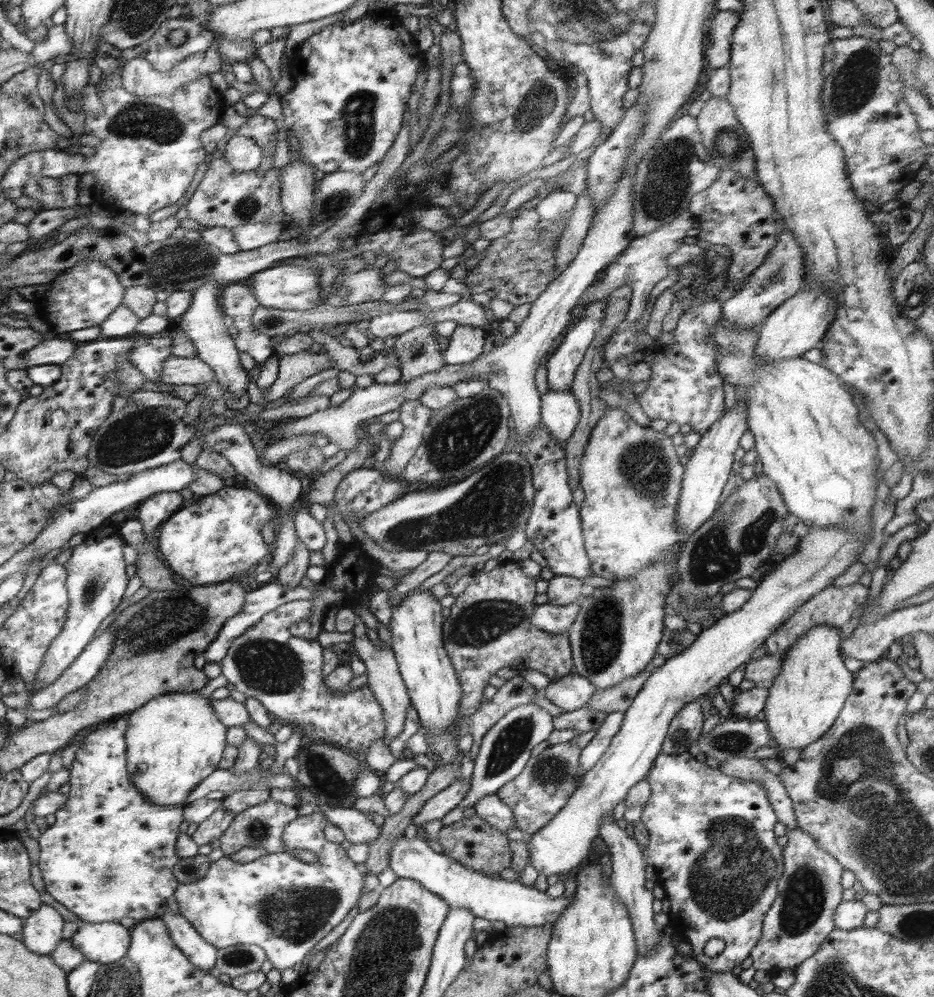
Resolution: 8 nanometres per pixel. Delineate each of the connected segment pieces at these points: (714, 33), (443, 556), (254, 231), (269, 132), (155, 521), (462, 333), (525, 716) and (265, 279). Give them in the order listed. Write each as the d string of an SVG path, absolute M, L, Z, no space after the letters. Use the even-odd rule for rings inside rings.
M730 10L718 11L708 32L710 48L704 50L710 69L727 67L730 61L731 36L739 21L739 13Z
M442 550L430 552L424 562L410 571L408 575L403 576L401 583L392 587L389 592L392 592L395 598L402 598L411 588L419 586L426 578L430 578L440 572L442 568L446 568L453 557L455 556L448 552L442 552Z
M254 223L232 229L240 251L262 249L280 240L280 234L287 224Z
M263 115L248 117L248 121L236 130L236 134L249 136L256 141L256 144L263 150L263 156L274 156L274 150L279 148L277 143L277 127L275 120Z
M180 491L159 492L148 497L138 508L138 521L142 523L144 535L157 535L162 524L185 503Z
M458 325L448 337L443 359L446 365L463 365L484 352L487 333L481 328Z
M536 703L523 704L507 712L482 738L479 752L474 759L470 790L459 806L442 818L443 824L458 822L464 818L463 810L473 807L480 798L496 795L500 787L516 778L523 771L524 765L532 758L532 748L548 740L554 729L553 716Z
M282 264L253 274L248 284L252 285L253 293L262 306L282 310L312 310L325 303L325 300L320 297L319 275L312 268L296 264Z

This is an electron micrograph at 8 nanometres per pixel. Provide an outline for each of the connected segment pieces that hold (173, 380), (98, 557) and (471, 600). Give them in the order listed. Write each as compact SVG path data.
M171 354L161 372L161 382L170 385L198 385L214 380L215 372L200 358L182 358Z
M110 520L86 534L84 542L74 547L72 555L64 566L67 567L67 590L70 592L70 608L67 609L67 622L50 648L47 650L46 660L38 673L36 682L40 688L58 681L68 670L76 657L86 648L94 638L94 632L100 624L112 616L116 607L122 602L126 594L128 576L126 576L126 562L122 554L122 538L119 533L120 526Z
M519 562L514 566L512 564L498 566L490 572L476 570L473 579L452 604L451 613L443 624L443 641L461 683L463 695L459 704L460 714L465 714L470 707L482 704L480 701L485 700L482 693L490 677L503 668L515 669L519 674L529 669L536 670L552 680L563 678L572 672L573 656L567 632L549 633L532 624L531 614L537 607L534 602L537 595L535 582L534 578L524 574Z

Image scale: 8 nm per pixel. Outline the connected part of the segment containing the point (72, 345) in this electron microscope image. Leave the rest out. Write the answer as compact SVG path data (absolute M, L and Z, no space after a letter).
M55 335L45 338L25 352L27 366L40 366L41 364L64 364L71 356L74 356L78 342L72 339L62 339Z

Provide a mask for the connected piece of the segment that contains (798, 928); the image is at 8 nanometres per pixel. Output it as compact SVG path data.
M800 828L788 829L786 836L789 838L787 845L783 847L784 872L778 880L778 895L772 904L770 911L763 921L762 937L754 946L750 954L753 959L753 967L756 970L766 970L770 976L776 976L787 968L795 969L801 962L811 958L825 942L825 939L834 930L834 912L843 902L843 888L841 876L845 870L840 863L822 850L810 834Z

